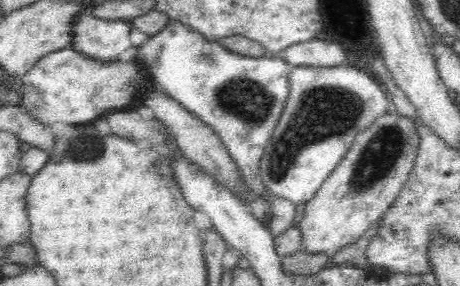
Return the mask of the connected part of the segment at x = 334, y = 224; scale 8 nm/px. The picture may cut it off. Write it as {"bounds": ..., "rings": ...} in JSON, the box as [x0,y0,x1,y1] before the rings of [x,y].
{"bounds":[300,109,418,256],"rings":[[[392,109],[377,116],[365,129],[360,129],[334,171],[312,200],[305,203],[300,223],[303,250],[334,256],[342,246],[354,242],[396,200],[414,169],[418,146],[418,123]]]}

